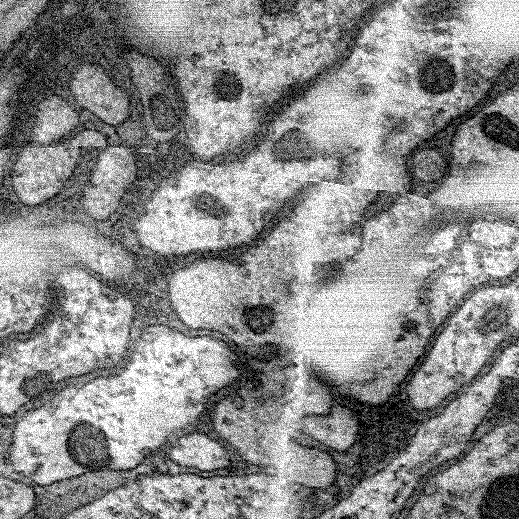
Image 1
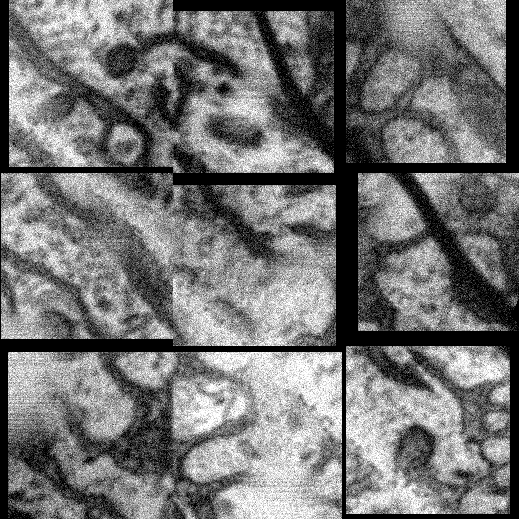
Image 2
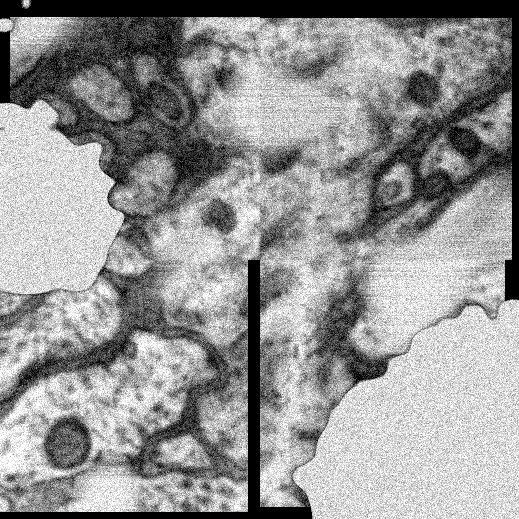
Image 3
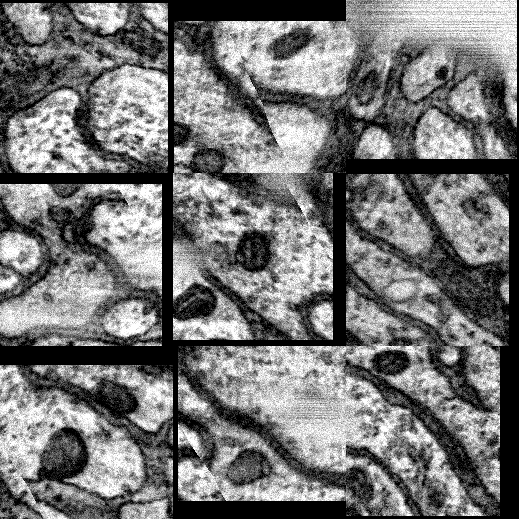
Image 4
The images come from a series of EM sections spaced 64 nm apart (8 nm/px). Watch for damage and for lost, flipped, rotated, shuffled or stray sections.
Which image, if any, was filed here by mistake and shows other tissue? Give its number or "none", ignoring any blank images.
none

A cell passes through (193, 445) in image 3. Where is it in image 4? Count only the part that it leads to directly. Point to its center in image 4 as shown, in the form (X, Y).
(132, 318)

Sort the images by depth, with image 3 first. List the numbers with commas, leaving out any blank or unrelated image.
3, 2, 1, 4

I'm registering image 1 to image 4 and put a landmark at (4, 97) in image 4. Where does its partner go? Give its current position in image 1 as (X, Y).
(132, 276)

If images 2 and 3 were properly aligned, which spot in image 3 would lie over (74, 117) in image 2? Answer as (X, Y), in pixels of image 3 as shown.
(446, 152)

